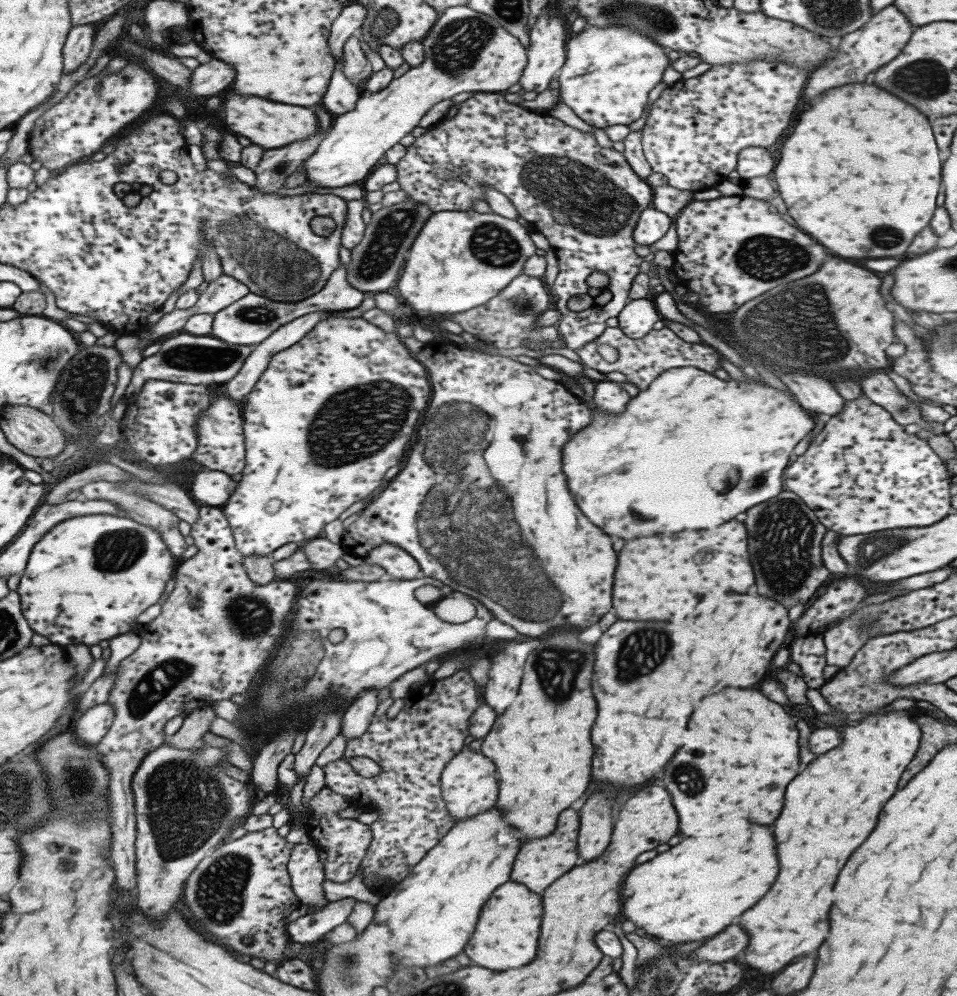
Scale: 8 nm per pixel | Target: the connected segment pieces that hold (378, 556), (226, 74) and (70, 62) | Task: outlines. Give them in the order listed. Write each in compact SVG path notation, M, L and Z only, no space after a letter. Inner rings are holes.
M395 544L377 545L364 556L367 564L377 564L396 580L411 580L420 568L412 556Z
M211 57L207 63L199 64L191 71L186 90L193 96L205 98L222 93L235 78L231 68L230 64Z
M91 22L69 29L62 46L62 74L69 74L84 64L92 47L95 32L102 22Z

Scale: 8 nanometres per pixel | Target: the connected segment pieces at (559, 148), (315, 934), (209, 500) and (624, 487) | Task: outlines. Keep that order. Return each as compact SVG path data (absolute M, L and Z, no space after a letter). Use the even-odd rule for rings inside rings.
M503 92L495 94L475 94L475 96L472 95L467 100L453 106L451 113L447 113L447 116L428 127L428 131L425 134L415 137L414 142L405 147L404 156L394 164L394 167L396 168L396 181L400 189L406 192L407 197L411 198L411 201L425 204L425 207L429 207L431 213L440 211L469 211L473 201L483 200L484 192L480 184L486 184L486 186L490 186L497 192L503 194L514 206L517 215L526 221L526 225L530 226L535 231L539 231L539 233L548 240L549 246L557 258L559 272L557 272L552 286L547 290L552 290L552 292L554 292L552 307L560 312L560 319L556 324L556 329L563 346L571 348L571 350L574 351L576 348L581 348L584 344L592 341L594 342L595 338L603 333L606 327L605 320L607 320L607 318L615 318L629 300L629 287L633 277L639 273L639 265L642 261L642 258L633 251L633 248L635 248L635 241L632 239L632 234L635 224L639 219L639 214L645 210L645 208L648 208L651 203L652 187L635 174L635 171L627 164L626 158L622 153L612 148L603 148L597 145L592 134L581 132L571 126L565 125L563 122L546 113L535 113L534 111L528 111L519 107L518 104L506 102L503 99ZM591 272L603 272L603 274L609 276L607 289L611 292L612 297L603 305L597 306L592 304L587 309L579 312L573 312L567 309L565 303L571 296L587 294L588 286L585 284L585 277Z
M345 897L327 902L320 910L296 918L286 925L288 937L299 947L321 939L329 930L346 922L355 901L354 898Z
M203 469L195 474L190 486L188 494L191 498L200 500L207 506L221 508L233 494L236 482L217 470Z
M684 366L679 368L671 368L662 372L651 381L651 386L645 390L639 390L635 398L631 398L627 402L627 408L623 410L623 414L608 414L596 410L592 403L592 394L594 391L594 381L586 376L577 375L573 378L577 386L582 388L584 392L583 402L590 410L591 419L587 426L584 426L579 432L576 432L562 448L562 470L567 474L567 488L571 492L577 492L577 506L579 510L595 524L599 526L605 534L609 536L617 536L617 538L625 538L625 540L637 540L631 536L637 536L639 532L639 520L651 520L651 536L653 534L677 534L677 532L685 532L685 530L711 530L713 526L719 526L723 522L731 522L731 518L739 518L739 512L745 512L747 508L759 504L759 502L766 501L769 498L777 496L782 490L784 484L782 483L781 474L783 468L787 466L787 458L791 456L793 446L801 440L811 429L815 428L813 418L808 417L809 411L804 409L797 401L796 398L789 392L783 390L775 390L771 386L765 384L757 384L757 382L739 382L739 380L719 380L703 370L697 370L693 366ZM715 464L731 464L737 466L739 470L739 482L729 488L729 492L713 492L711 486L707 486L705 474L709 474L711 466Z

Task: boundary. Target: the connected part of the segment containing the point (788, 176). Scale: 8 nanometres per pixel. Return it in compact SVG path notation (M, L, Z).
M845 84L839 88L831 88L825 94L821 94L815 100L817 106L809 106L805 112L801 112L795 120L795 126L791 128L791 134L783 140L781 150L779 150L779 160L773 168L773 178L777 184L777 192L781 196L781 200L787 206L789 216L795 220L795 224L809 234L811 238L815 238L819 244L823 244L829 252L841 256L841 258L883 258L883 256L897 256L901 252L905 252L905 248L909 246L909 242L913 240L913 236L917 232L921 232L921 228L927 226L931 214L935 212L935 200L937 200L937 192L939 192L939 168L941 168L941 160L939 160L939 152L937 146L933 142L933 134L931 128L925 120L923 114L919 114L913 106L907 106L907 102L901 102L899 98L895 98L893 94L873 86L873 84Z

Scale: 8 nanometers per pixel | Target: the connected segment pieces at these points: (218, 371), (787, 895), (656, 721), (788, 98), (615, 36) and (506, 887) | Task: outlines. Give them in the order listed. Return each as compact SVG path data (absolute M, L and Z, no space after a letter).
M177 334L177 336L167 338L167 340L158 344L149 352L149 356L143 356L134 366L132 377L124 394L126 397L134 395L143 386L143 383L149 379L193 385L226 383L235 376L252 348L253 345L220 342L217 338L210 336Z
M889 710L883 714L870 712L855 726L845 726L841 730L841 736L843 740L839 746L835 746L823 756L817 756L807 766L807 770L797 774L787 784L783 810L773 822L773 834L775 834L777 852L779 852L777 856L779 874L771 890L767 890L767 894L755 906L751 906L751 910L745 910L739 916L739 926L749 936L749 944L743 952L743 964L749 968L755 968L761 974L779 972L783 966L787 966L795 958L817 950L817 946L823 942L829 930L827 912L831 906L829 902L821 902L821 900L831 892L831 884L835 882L839 868L851 856L849 852L853 852L865 840L865 836L873 830L877 814L883 808L881 804L885 804L887 798L891 798L891 794L897 790L895 786L899 782L899 774L905 770L905 766L911 762L911 758L917 752L920 730L907 712Z
M751 586L745 594L731 594L719 588L707 592L695 606L693 614L683 618L679 624L617 620L613 626L609 626L595 644L595 666L591 674L591 690L597 702L591 744L595 746L595 756L601 756L593 758L593 780L609 782L613 786L637 786L649 782L683 744L677 740L681 740L691 714L687 708L693 708L693 704L701 700L713 686L747 688L759 682L767 670L767 664L771 662L771 656L783 644L787 630L787 610L771 598L757 596L755 586Z
M748 60L747 62L731 63L731 64L719 64L710 65L710 69L707 72L700 74L695 78L679 79L672 85L669 85L661 91L659 97L649 105L649 115L645 119L645 123L641 129L641 146L642 153L645 160L648 162L652 172L662 174L667 180L667 185L676 188L677 190L705 190L705 188L715 187L721 180L728 179L727 174L733 172L736 167L737 153L744 148L750 146L756 146L761 148L767 148L771 146L777 140L777 137L789 124L791 124L791 118L793 118L793 110L799 102L799 94L804 87L808 78L809 72L803 68L796 68L786 64L786 62L776 62L776 60Z
M585 26L579 33L569 34L564 46L565 60L560 67L558 93L564 102L583 122L594 128L607 128L614 124L631 124L646 107L649 90L661 81L661 74L669 61L665 48L652 38L630 26Z
M505 882L495 888L491 898L487 898L475 930L463 948L463 954L469 956L477 966L489 970L507 970L523 966L535 958L537 952L537 934L541 920L541 900L537 894L529 892L517 882Z

